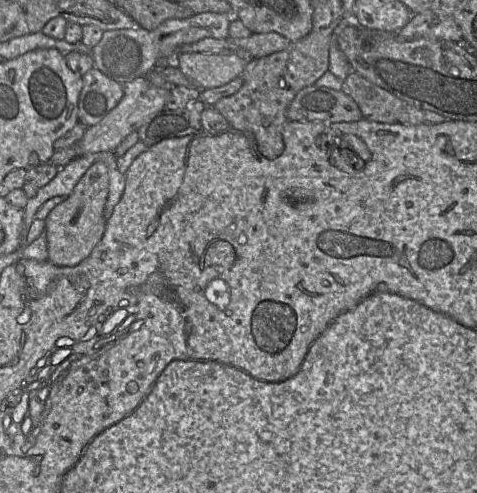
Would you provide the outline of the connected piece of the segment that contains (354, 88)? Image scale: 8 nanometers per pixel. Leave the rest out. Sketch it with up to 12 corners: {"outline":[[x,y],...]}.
{"outline":[[354,71],[341,91],[364,118],[398,122],[407,104]]}

